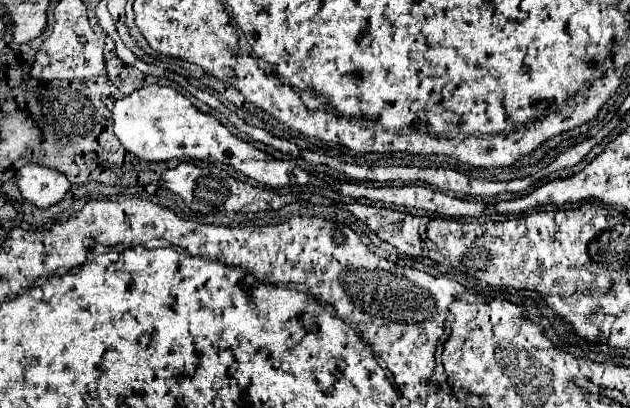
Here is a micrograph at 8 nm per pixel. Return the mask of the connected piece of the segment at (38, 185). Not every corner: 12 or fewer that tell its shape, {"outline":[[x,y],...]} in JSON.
{"outline":[[28,164],[18,182],[30,204],[50,208],[70,190],[58,170]]}

